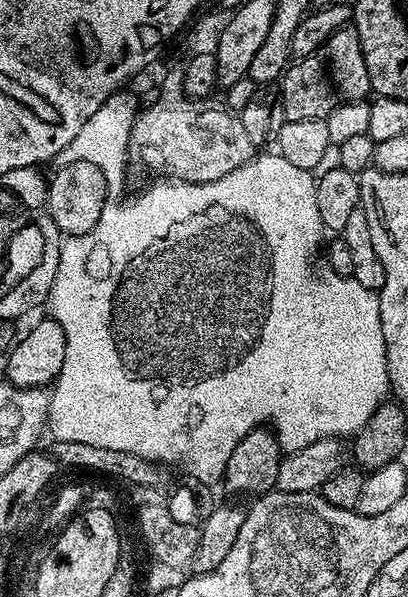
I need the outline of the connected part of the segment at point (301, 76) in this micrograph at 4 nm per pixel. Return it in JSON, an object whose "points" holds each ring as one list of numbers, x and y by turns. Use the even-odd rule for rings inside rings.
{"points":[[355,26,343,27,322,49,310,53,310,57,297,59,285,70,282,84,279,88,280,96,284,102,284,118,287,121,310,121,311,119,327,119,335,107,343,103,358,103,369,98,372,86,370,77,366,73,366,61,362,57,362,45,358,41]]}

